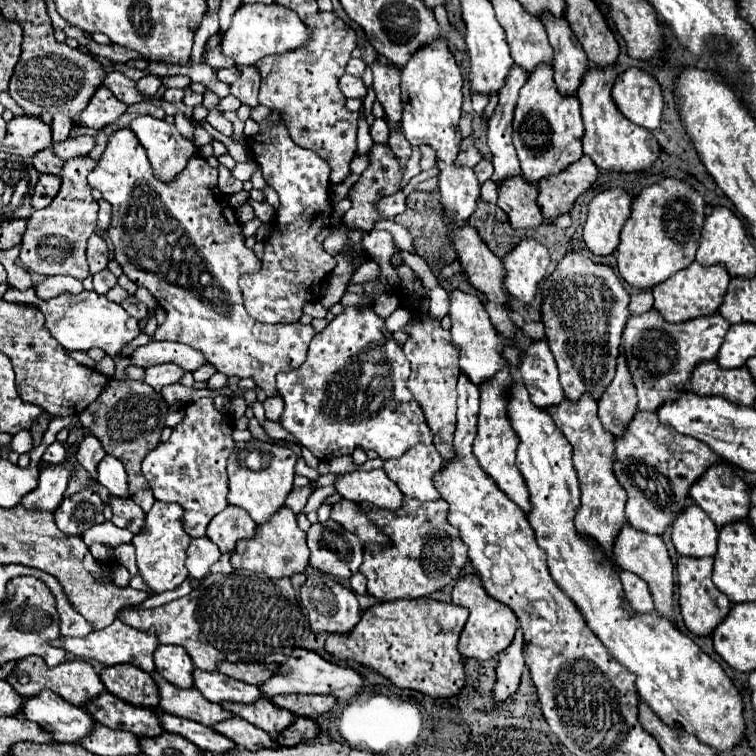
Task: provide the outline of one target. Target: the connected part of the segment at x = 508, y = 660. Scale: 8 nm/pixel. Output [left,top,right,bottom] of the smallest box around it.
[493,628,525,702]

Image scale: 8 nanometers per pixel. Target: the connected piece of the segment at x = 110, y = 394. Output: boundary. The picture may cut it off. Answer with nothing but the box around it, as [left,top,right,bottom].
[79,382,169,494]

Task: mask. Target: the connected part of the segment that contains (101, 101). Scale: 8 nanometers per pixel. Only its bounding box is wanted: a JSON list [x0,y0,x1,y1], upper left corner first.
[77,86,127,128]

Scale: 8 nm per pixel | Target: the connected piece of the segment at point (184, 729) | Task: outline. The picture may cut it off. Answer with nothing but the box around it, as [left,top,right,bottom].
[159,712,235,754]

